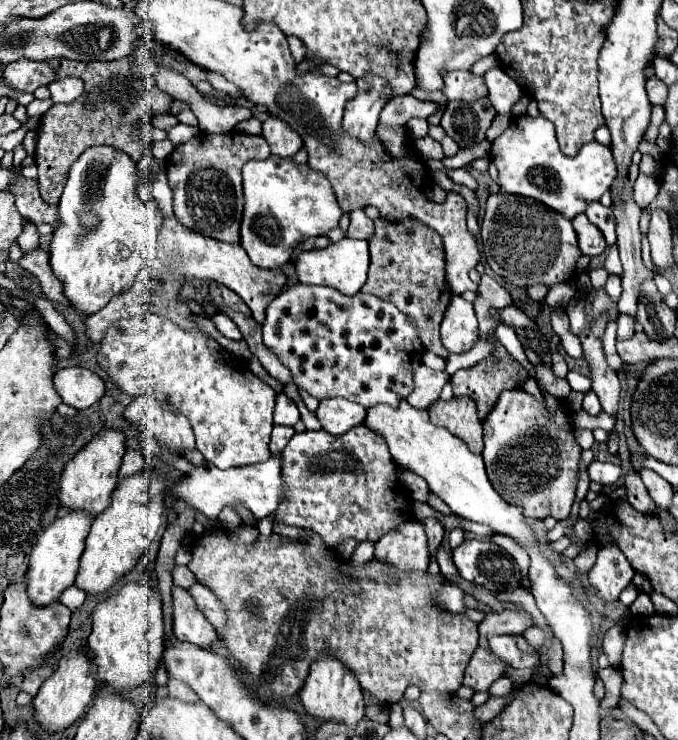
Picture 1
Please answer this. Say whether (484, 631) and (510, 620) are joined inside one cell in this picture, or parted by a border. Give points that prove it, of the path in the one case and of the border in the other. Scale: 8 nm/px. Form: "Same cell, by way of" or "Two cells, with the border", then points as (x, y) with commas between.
Same cell, by way of (508, 616)

